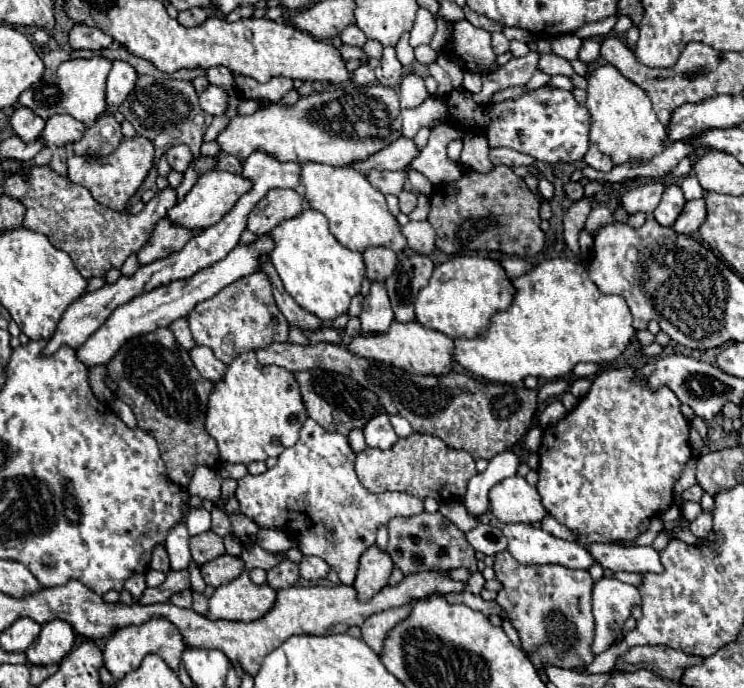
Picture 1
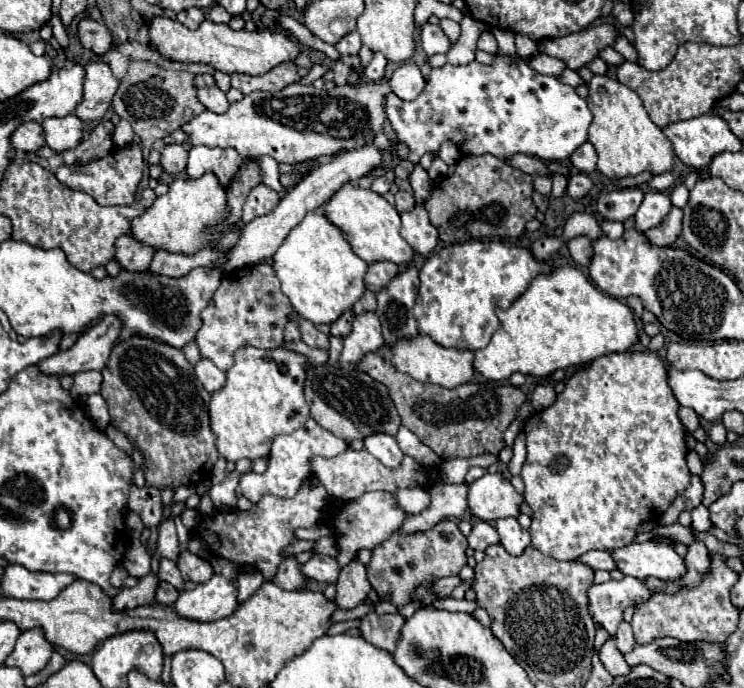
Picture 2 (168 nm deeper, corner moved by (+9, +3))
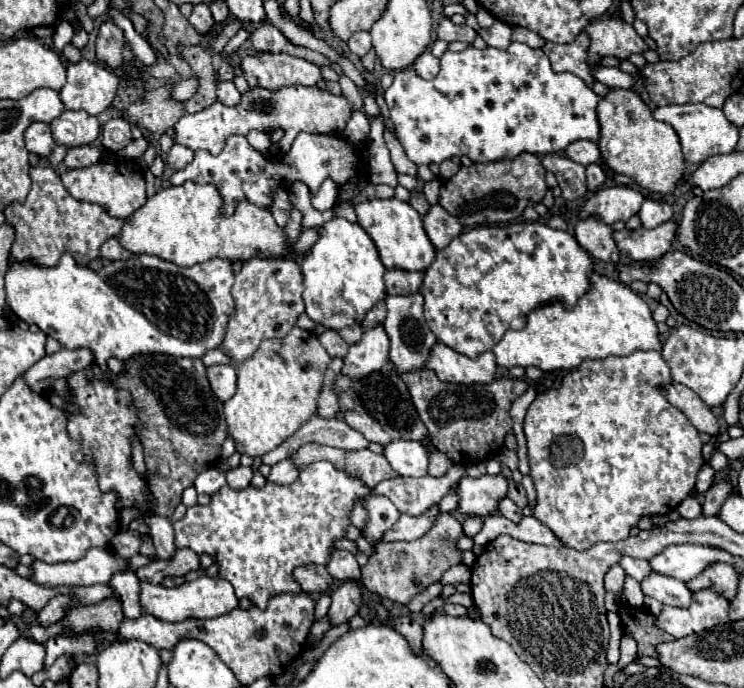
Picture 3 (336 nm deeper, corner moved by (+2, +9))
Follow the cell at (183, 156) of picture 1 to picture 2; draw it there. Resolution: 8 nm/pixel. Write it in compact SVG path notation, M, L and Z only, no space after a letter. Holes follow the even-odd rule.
M166 144L164 150L162 150L162 162L160 162L160 166L164 168L164 172L176 176L176 174L184 172L186 160L188 160L186 146L182 146L182 144Z

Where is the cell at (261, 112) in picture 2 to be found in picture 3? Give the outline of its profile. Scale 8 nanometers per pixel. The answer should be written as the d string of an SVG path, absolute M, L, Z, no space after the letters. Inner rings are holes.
M291 86L291 88L281 88L279 92L255 88L243 94L241 102L233 108L215 102L207 106L203 112L187 114L181 116L179 122L173 126L175 132L175 142L181 146L187 146L191 150L207 150L211 154L219 154L223 150L223 144L227 136L233 134L243 134L247 136L249 130L285 130L285 136L279 140L281 152L287 152L291 148L295 136L299 132L343 132L347 120L351 118L353 110L347 102L345 96L333 96L327 90L317 90L317 88L303 88L303 86Z

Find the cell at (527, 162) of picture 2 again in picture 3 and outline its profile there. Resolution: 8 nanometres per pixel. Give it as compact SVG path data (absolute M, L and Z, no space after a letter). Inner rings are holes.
M559 154L543 156L543 166L545 170L555 174L565 200L577 200L587 194L585 166L569 160L567 156L559 156Z

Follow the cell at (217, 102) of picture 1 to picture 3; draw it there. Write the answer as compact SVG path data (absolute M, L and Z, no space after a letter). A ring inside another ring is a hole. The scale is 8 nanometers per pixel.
M219 82L217 86L217 100L223 102L225 106L235 106L241 102L241 94L235 88L233 82Z

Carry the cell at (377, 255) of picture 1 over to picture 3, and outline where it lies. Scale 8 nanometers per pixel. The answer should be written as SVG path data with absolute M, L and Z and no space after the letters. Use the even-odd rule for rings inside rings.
M387 270L385 272L385 286L387 294L393 296L411 296L421 290L423 274L421 272L403 272L403 270Z

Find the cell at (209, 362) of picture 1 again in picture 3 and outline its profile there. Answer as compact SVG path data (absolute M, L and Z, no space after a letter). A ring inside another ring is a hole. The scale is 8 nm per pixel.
M209 366L207 368L207 376L209 376L209 384L213 394L217 396L217 400L225 402L235 394L235 368L233 366Z

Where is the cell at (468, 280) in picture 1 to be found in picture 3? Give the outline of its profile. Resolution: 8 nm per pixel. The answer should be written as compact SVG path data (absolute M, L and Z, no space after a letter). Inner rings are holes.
M511 222L511 224L503 224L503 226L475 226L471 230L465 230L461 236L451 240L443 250L439 250L435 262L425 270L425 280L423 280L423 288L421 288L421 294L425 298L425 320L439 342L443 342L445 346L453 348L459 354L465 354L469 358L477 358L479 354L491 350L503 338L503 334L507 330L523 330L527 324L529 312L533 312L541 306L547 306L547 304L555 304L555 302L561 302L567 310L571 310L577 304L577 300L589 290L591 274L593 274L593 258L565 230L553 230L541 222Z

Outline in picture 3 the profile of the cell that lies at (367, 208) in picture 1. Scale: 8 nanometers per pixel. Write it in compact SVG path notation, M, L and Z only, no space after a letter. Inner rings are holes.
M375 198L369 202L355 204L355 212L357 212L357 224L373 238L387 270L397 268L409 272L425 272L435 260L435 246L431 244L425 232L423 218L407 202L401 202L397 198L391 200Z

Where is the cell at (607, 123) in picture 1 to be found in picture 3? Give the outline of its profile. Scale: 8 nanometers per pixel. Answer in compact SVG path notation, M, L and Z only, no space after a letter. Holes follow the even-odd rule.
M613 88L597 106L601 122L599 148L613 172L633 178L641 188L653 194L671 194L685 172L681 142L677 132L653 118L651 108L639 98L635 90Z

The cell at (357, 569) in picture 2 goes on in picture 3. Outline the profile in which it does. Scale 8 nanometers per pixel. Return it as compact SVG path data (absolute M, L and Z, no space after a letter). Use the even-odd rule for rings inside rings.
M355 580L343 582L343 586L339 586L331 594L331 606L329 606L329 612L327 612L329 624L337 626L337 624L343 624L343 622L349 622L357 614L359 606L361 606L359 584Z

